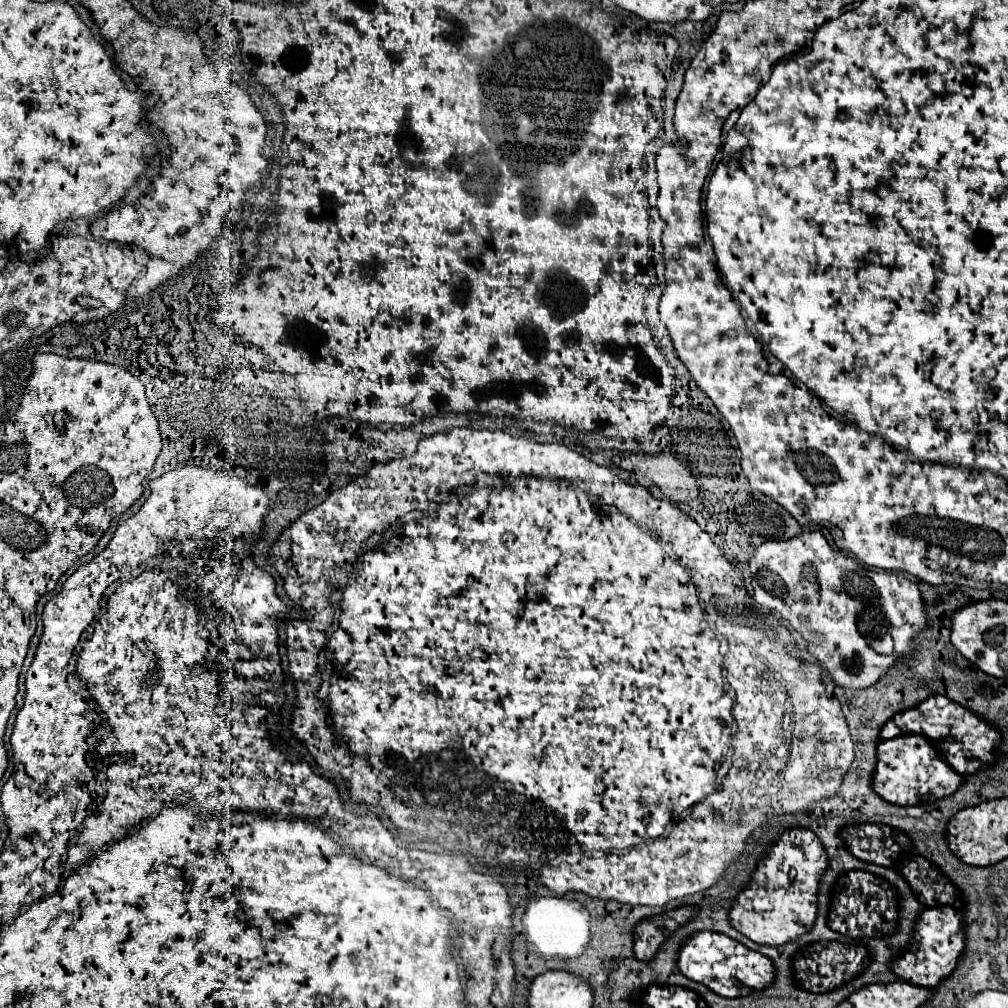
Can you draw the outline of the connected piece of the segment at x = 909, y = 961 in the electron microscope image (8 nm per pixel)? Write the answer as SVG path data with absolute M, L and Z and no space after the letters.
M940 906L940 908L926 908L916 924L912 942L902 952L902 956L892 962L892 972L900 976L906 982L912 982L916 986L932 988L938 986L952 970L956 970L956 962L960 960L960 954L964 954L964 914L958 908L952 906Z

